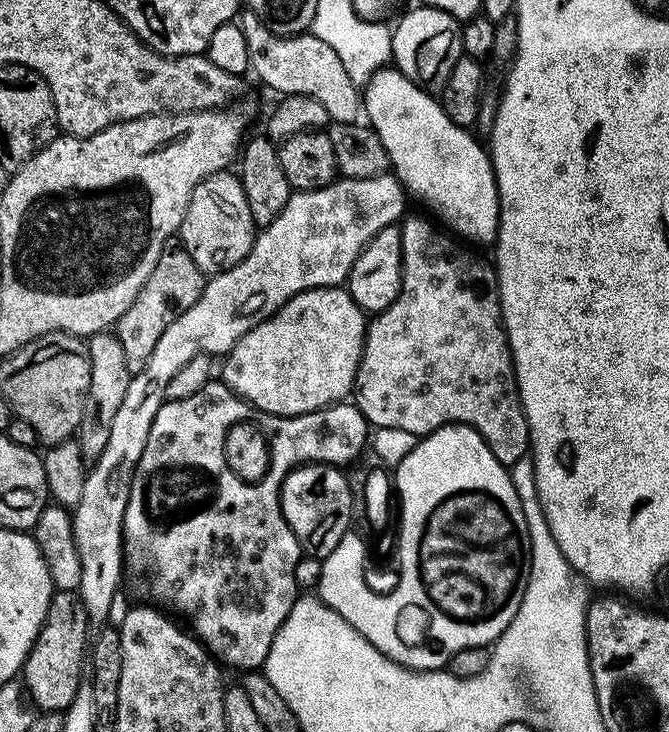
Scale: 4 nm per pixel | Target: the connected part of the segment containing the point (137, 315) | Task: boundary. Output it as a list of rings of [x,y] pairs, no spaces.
[[[183,246],[172,247],[165,247],[154,270],[150,270],[150,278],[142,286],[138,298],[134,298],[126,314],[122,314],[122,318],[114,325],[116,336],[122,342],[122,350],[126,350],[126,362],[132,373],[146,366],[158,338],[165,333],[170,322],[177,320],[183,312],[190,310],[190,306],[194,306],[194,302],[198,302],[206,283],[204,273],[194,266],[194,258],[190,258],[188,251]]]

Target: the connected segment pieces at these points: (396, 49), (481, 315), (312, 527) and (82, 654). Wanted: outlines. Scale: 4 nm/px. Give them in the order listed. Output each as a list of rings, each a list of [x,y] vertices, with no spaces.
[[[423,6],[410,9],[392,28],[391,63],[424,92],[443,93],[450,70],[454,70],[454,62],[464,51],[461,27],[461,21],[446,14],[446,10]]]
[[[411,216],[403,217],[399,225],[400,237],[402,238],[402,282],[398,298],[386,310],[375,313],[367,321],[364,329],[364,353],[360,359],[360,365],[356,371],[356,383],[354,385],[354,403],[358,411],[364,415],[373,429],[389,428],[390,430],[410,430],[418,438],[423,438],[429,432],[437,432],[447,424],[465,424],[472,428],[483,438],[486,446],[498,458],[498,462],[510,466],[514,462],[525,459],[530,452],[530,441],[528,439],[528,423],[524,407],[518,394],[518,382],[516,371],[512,365],[512,351],[508,345],[508,335],[504,329],[504,319],[500,309],[500,288],[496,284],[496,270],[491,263],[488,264],[471,247],[465,246],[455,235],[449,234],[439,223],[427,220],[429,217]]]
[[[301,464],[299,468],[292,469],[280,487],[280,509],[299,551],[309,552],[317,558],[329,556],[354,524],[348,477],[339,467],[330,464]]]
[[[53,591],[44,625],[22,669],[22,683],[27,695],[40,712],[63,713],[72,705],[82,683],[80,675],[86,672],[89,648],[90,625],[80,593]]]

